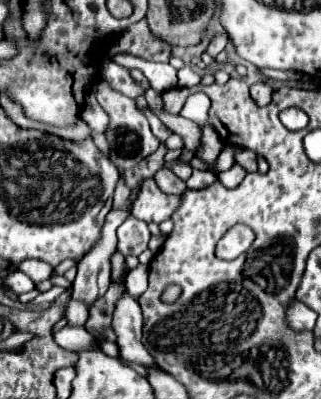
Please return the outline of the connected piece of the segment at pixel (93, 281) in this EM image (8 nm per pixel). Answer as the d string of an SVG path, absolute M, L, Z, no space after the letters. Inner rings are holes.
M137 188L131 190L131 198L125 208L111 208L109 210L99 242L81 258L81 262L77 266L79 272L73 282L71 298L93 304L95 298L101 298L107 292L107 288L111 284L111 254L117 250L115 230L131 214L135 194L137 194Z

